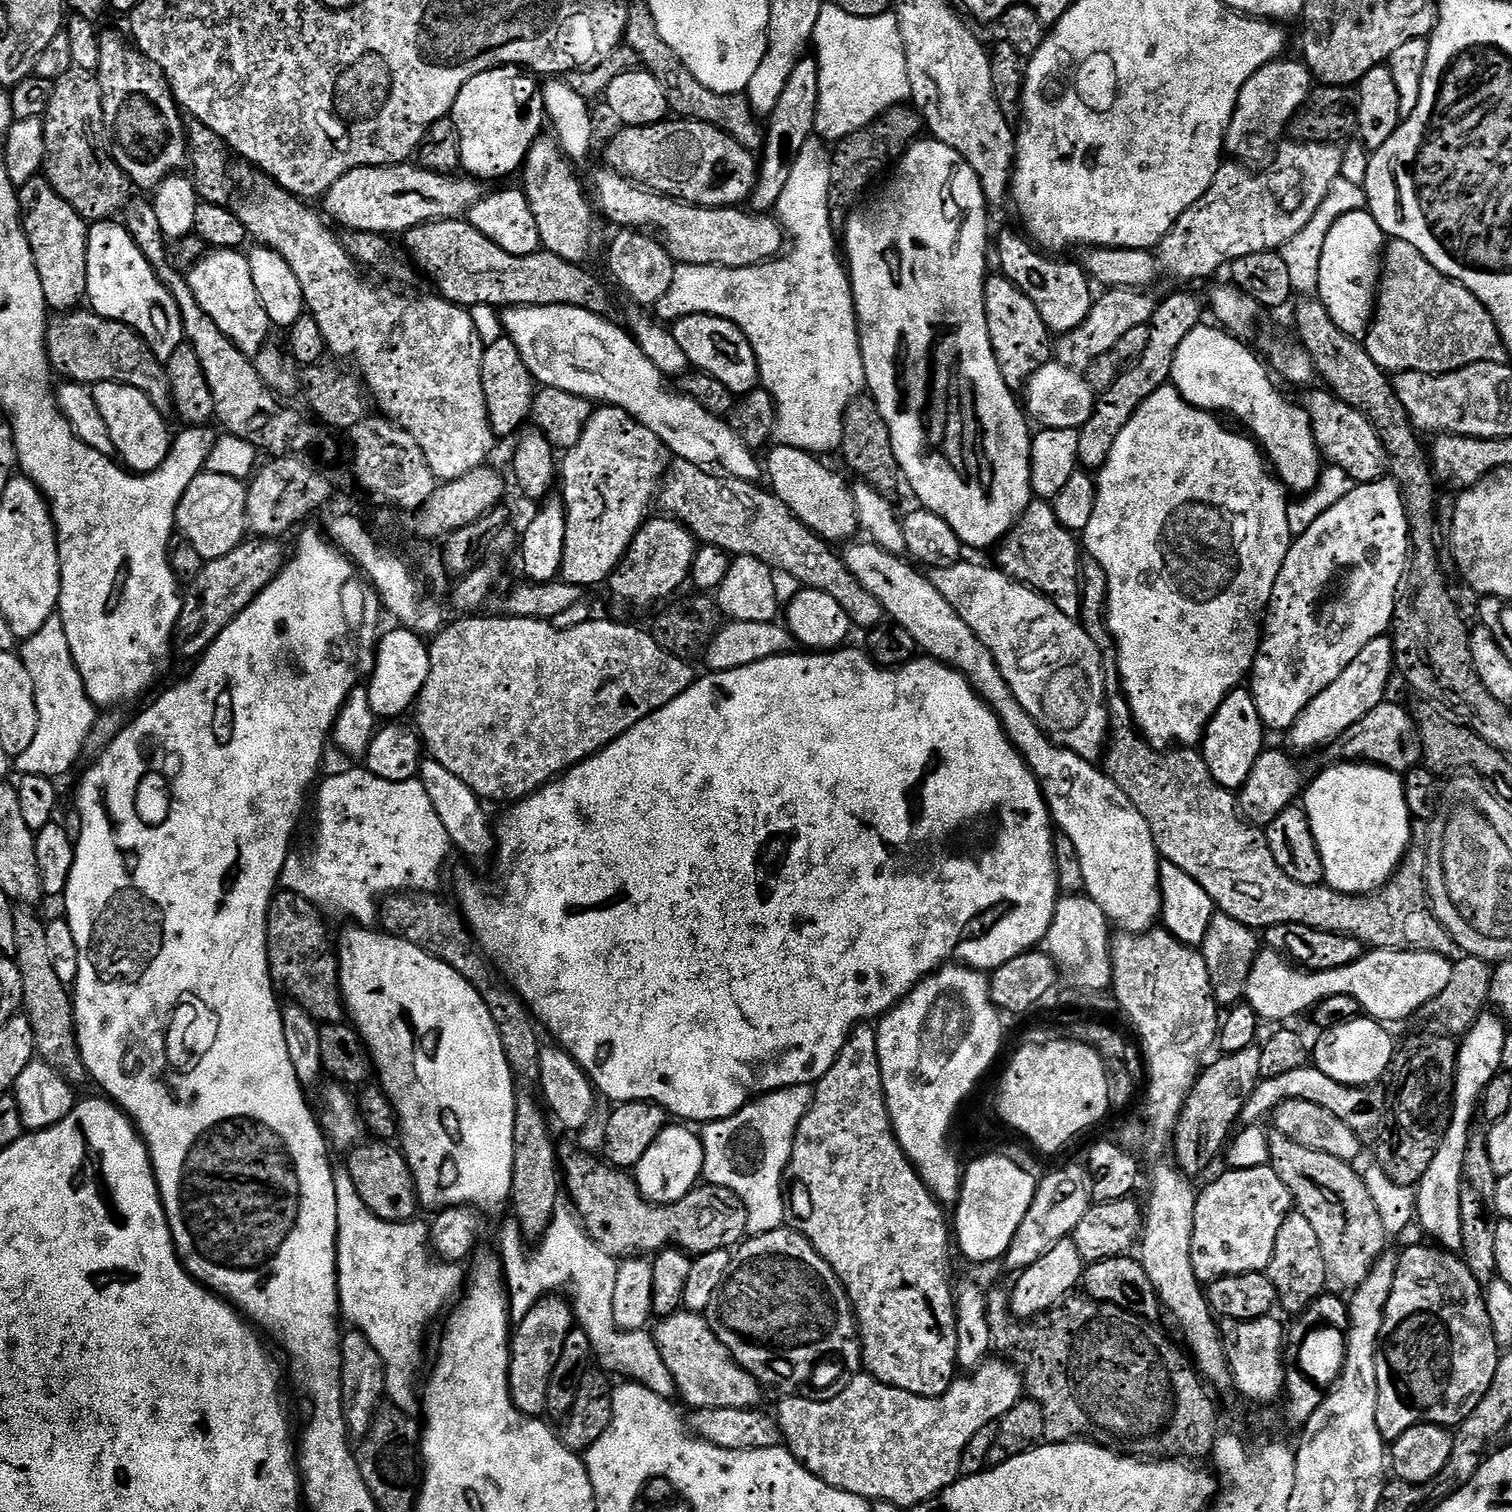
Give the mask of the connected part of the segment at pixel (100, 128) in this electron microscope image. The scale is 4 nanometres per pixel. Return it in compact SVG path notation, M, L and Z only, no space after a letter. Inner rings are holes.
M72 67L58 77L52 85L50 106L46 106L46 114L42 119L46 138L42 169L44 179L50 182L58 195L70 202L70 206L74 206L84 220L95 222L113 219L129 199L130 181L112 161L111 151L102 147L105 139L104 111L96 73Z

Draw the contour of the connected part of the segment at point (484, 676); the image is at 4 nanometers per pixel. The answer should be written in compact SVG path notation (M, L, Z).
M472 614L467 618L456 618L452 625L444 626L431 637L428 644L430 654L430 674L426 674L426 686L422 686L420 699L414 705L416 712L415 731L418 733L427 755L431 759L442 762L450 774L455 774L481 801L508 800L515 802L524 800L530 794L534 794L539 788L563 776L569 768L589 760L595 752L600 752L610 742L614 742L626 730L638 726L642 718L662 710L678 694L682 694L698 679L698 672L691 668L687 659L675 656L662 646L658 646L651 631L635 628L632 624L619 624L616 620L597 620L591 618L574 626L573 629L558 630L547 620L535 620L534 618L518 618L499 614L500 616L484 616L485 614Z

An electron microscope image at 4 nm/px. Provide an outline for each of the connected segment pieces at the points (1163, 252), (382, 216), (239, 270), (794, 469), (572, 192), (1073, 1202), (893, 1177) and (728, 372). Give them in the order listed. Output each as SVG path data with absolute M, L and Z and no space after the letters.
M1287 142L1279 145L1280 153L1276 161L1265 172L1255 176L1247 172L1240 162L1221 163L1214 174L1214 182L1210 182L1210 190L1190 210L1186 210L1172 224L1172 229L1160 239L1154 249L1159 267L1164 268L1172 276L1180 280L1204 280L1212 276L1220 267L1231 265L1238 258L1246 258L1246 254L1259 252L1275 252L1283 248L1286 241L1294 238L1306 222L1314 216L1314 210L1322 204L1336 181L1340 179L1342 166L1342 148L1339 143L1306 144L1303 142Z
M412 162L402 164L386 164L383 168L352 168L322 198L323 211L329 217L333 216L340 224L345 224L352 232L397 232L403 234L414 226L425 224L431 220L450 220L460 218L469 208L479 202L482 195L481 185L475 179L464 174L443 176L437 172L427 172L426 169Z
M209 251L187 273L187 278L190 290L194 290L194 298L198 298L198 306L206 310L214 326L218 326L218 330L222 330L222 334L226 334L226 338L230 338L240 352L252 358L258 349L269 343L268 315L258 298L258 290L254 290L248 258L243 251Z
M783 446L773 449L768 456L768 464L766 460L766 480L768 476L772 483L771 491L776 497L820 539L851 541L855 537L852 535L857 535L859 524L849 487L845 487L813 453Z
M541 134L533 140L524 159L522 191L530 202L530 211L538 226L541 249L563 260L569 260L572 264L580 264L592 248L593 209L585 196L585 187L583 190L571 167L573 165L560 148L555 135Z
M1072 1164L1065 1172L1052 1172L1045 1180L1041 1179L1036 1185L1034 1202L1030 1202L1030 1210L1026 1210L1026 1218L1022 1218L1022 1226L1018 1226L1018 1232L1014 1234L1014 1240L1004 1255L1003 1267L1008 1267L1012 1274L1019 1274L1033 1266L1044 1254L1049 1254L1058 1242L1071 1237L1074 1226L1078 1226L1082 1214L1086 1214L1093 1203L1087 1167L1080 1165L1079 1168Z
M861 1022L848 1033L848 1040L842 1046L834 1066L826 1070L821 1080L816 1081L812 1094L812 1104L796 1131L792 1147L792 1161L788 1163L786 1173L786 1200L790 1212L796 1215L795 1231L800 1232L818 1250L818 1254L834 1270L836 1277L842 1282L846 1294L856 1311L856 1326L860 1329L862 1345L862 1364L867 1375L873 1376L883 1384L894 1386L898 1390L906 1390L919 1396L941 1396L952 1384L958 1372L956 1355L958 1354L958 1330L956 1329L956 1294L952 1284L952 1260L948 1257L950 1248L950 1224L944 1221L945 1209L928 1191L927 1184L920 1178L920 1173L912 1167L904 1151L896 1140L892 1130L892 1119L884 1101L882 1074L878 1062L878 1042L876 1028L871 1023Z
M683 316L671 325L670 331L678 346L682 346L693 369L705 376L714 377L734 394L750 392L757 387L756 355L750 342L744 337L742 330L734 326L734 322L717 316Z

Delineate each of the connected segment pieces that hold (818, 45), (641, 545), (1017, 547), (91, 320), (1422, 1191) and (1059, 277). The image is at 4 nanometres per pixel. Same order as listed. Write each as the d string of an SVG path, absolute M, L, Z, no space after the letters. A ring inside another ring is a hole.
M834 2L825 3L822 14L818 14L818 26L812 35L814 59L818 66L818 114L815 135L824 140L839 142L850 134L862 130L868 124L875 124L891 108L901 107L911 97L906 54L902 46L902 34L895 15L858 18L846 14Z
M660 514L657 520L645 520L630 542L628 553L620 559L619 566L606 581L606 589L612 595L613 602L620 608L648 608L666 599L671 592L689 583L692 556L697 547L696 537L680 521L664 514Z
M1039 498L1033 499L1028 508L1020 513L1016 525L1000 541L995 563L1000 571L1012 580L1027 584L1052 600L1062 614L1071 620L1080 618L1080 561L1082 548L1077 537L1066 526L1056 521L1051 503Z
M86 308L73 309L49 319L45 344L53 373L61 372L65 381L89 386L106 382L134 386L134 390L142 390L150 398L159 412L173 411L167 367L153 354L149 344L125 324L104 319Z
M1485 1014L1479 1016L1474 1022L1474 1026L1469 1032L1464 1033L1462 1043L1459 1045L1456 1054L1456 1083L1452 1090L1452 1120L1448 1123L1448 1128L1440 1137L1440 1145L1434 1154L1434 1162L1430 1162L1430 1170L1420 1180L1415 1189L1416 1209L1415 1219L1418 1224L1424 1227L1424 1232L1428 1236L1433 1236L1435 1243L1439 1247L1449 1251L1459 1253L1462 1246L1462 1218L1460 1217L1460 1187L1462 1186L1462 1162L1466 1158L1468 1140L1474 1135L1472 1119L1478 1116L1480 1106L1480 1096L1486 1090L1489 1082L1495 1078L1496 1073L1501 1071L1504 1060L1504 1031L1506 1025L1499 1016L1495 1014Z
M1004 232L997 240L995 237L994 252L1000 255L999 275L1030 298L1049 333L1063 334L1074 330L1092 309L1094 291L1088 273L1079 263L1071 264L1068 260L1060 260L1064 258L1045 254L1027 235L1017 232Z

